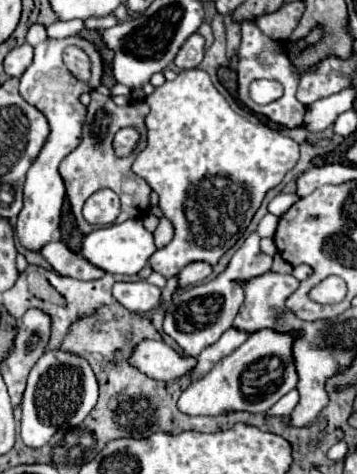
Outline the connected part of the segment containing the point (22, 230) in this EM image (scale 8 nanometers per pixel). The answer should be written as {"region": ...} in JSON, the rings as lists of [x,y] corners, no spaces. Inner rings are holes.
{"region":[[[79,35],[65,37],[65,39],[51,39],[49,37],[43,43],[39,43],[35,47],[33,63],[27,67],[27,71],[21,77],[21,87],[19,87],[21,97],[47,117],[49,129],[51,129],[39,157],[33,161],[31,169],[27,171],[23,209],[17,217],[19,241],[33,251],[39,251],[45,243],[49,243],[51,237],[53,237],[53,231],[61,223],[61,207],[63,207],[63,199],[65,199],[65,185],[63,185],[63,179],[59,175],[59,163],[79,145],[79,139],[81,139],[83,123],[85,123],[85,117],[87,117],[87,107],[79,101],[79,97],[85,91],[97,89],[101,85],[101,79],[103,79],[103,57],[101,57],[99,49],[91,41],[87,41]],[[67,45],[77,45],[91,57],[93,65],[91,65],[89,83],[81,83],[65,67],[63,49]]]}

